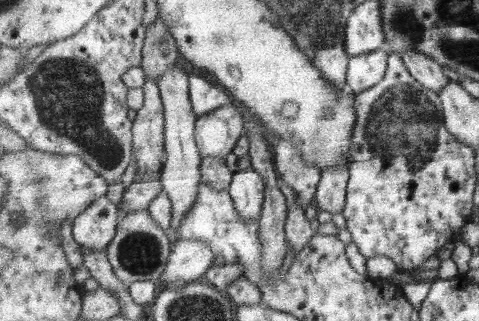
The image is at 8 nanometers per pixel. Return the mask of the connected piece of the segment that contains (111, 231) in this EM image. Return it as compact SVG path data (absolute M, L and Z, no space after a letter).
M103 197L75 219L72 225L74 240L85 249L105 252L116 237L121 218L119 207L109 197Z

